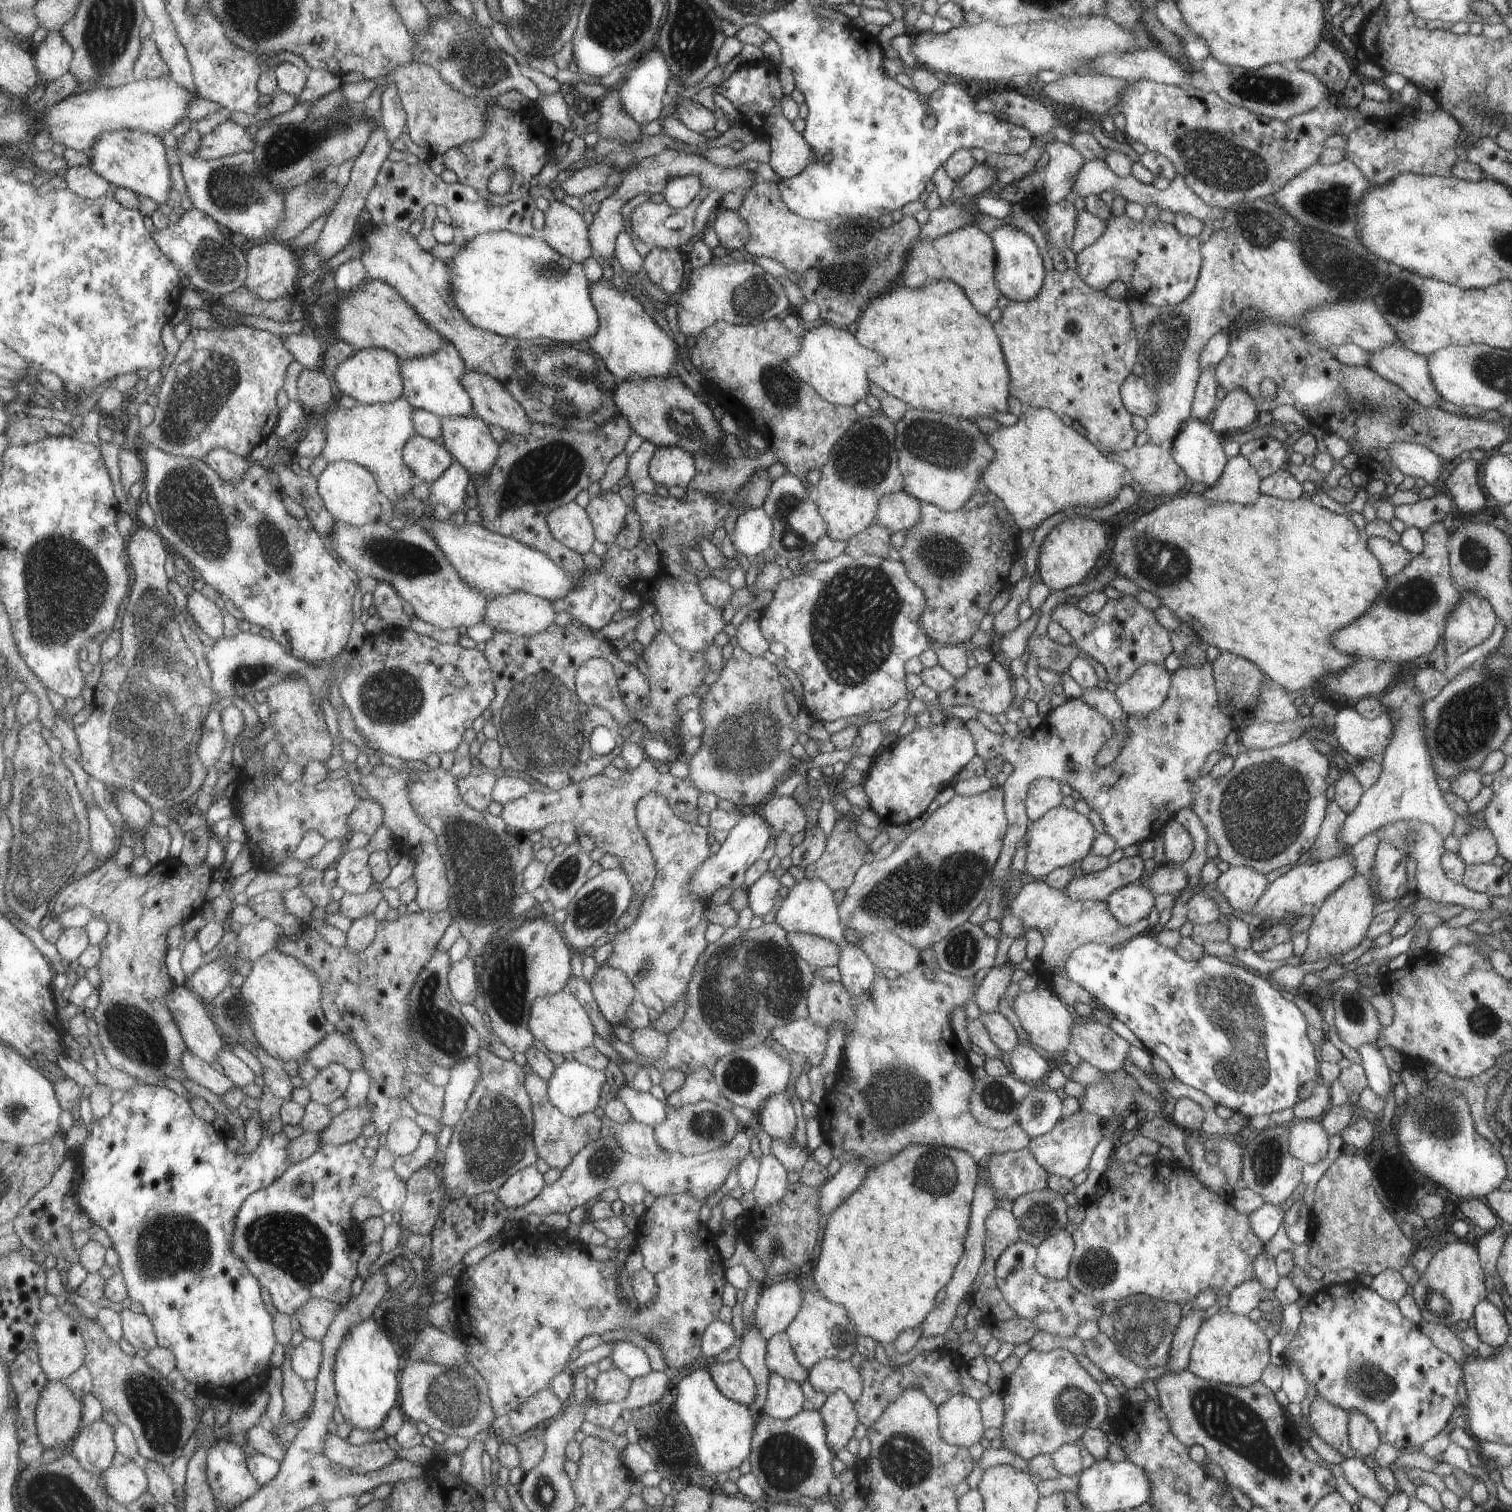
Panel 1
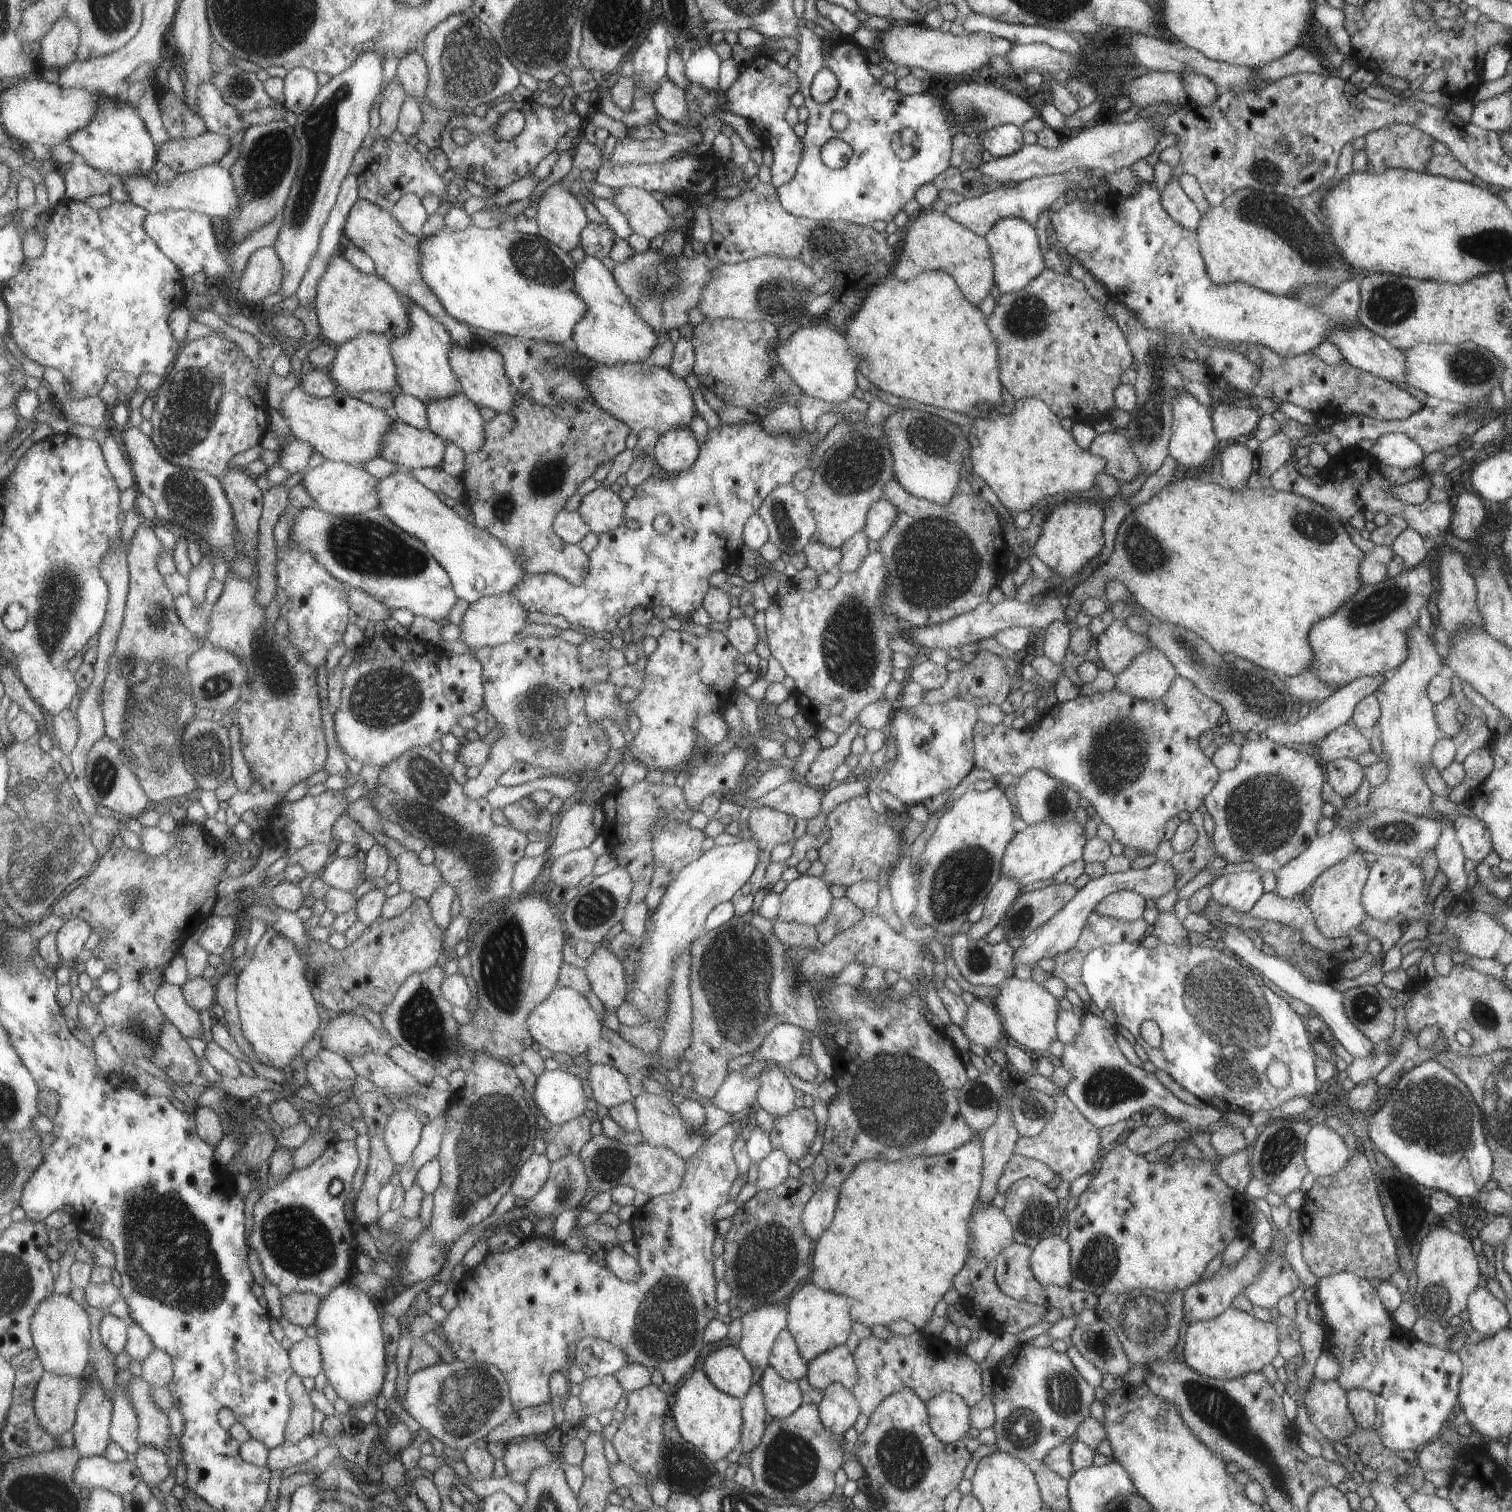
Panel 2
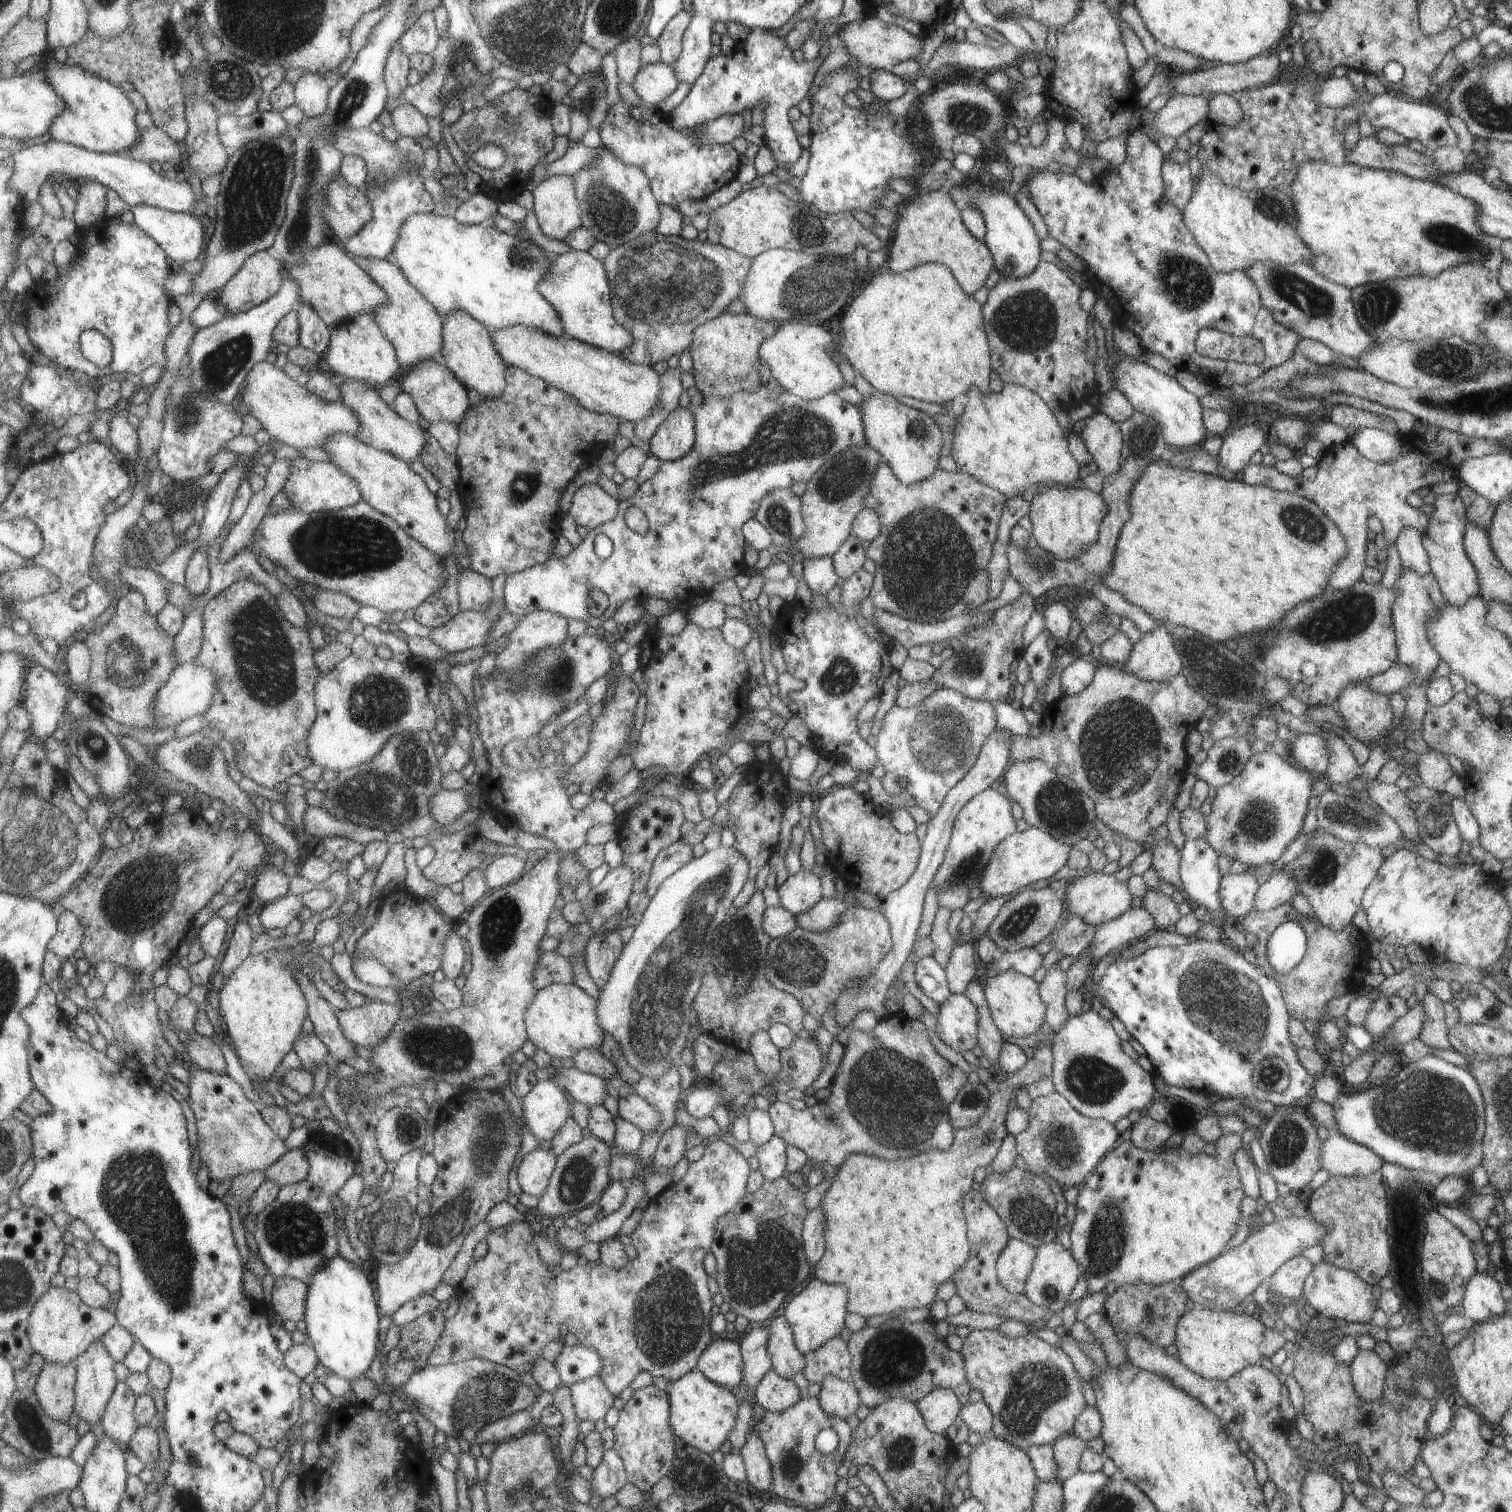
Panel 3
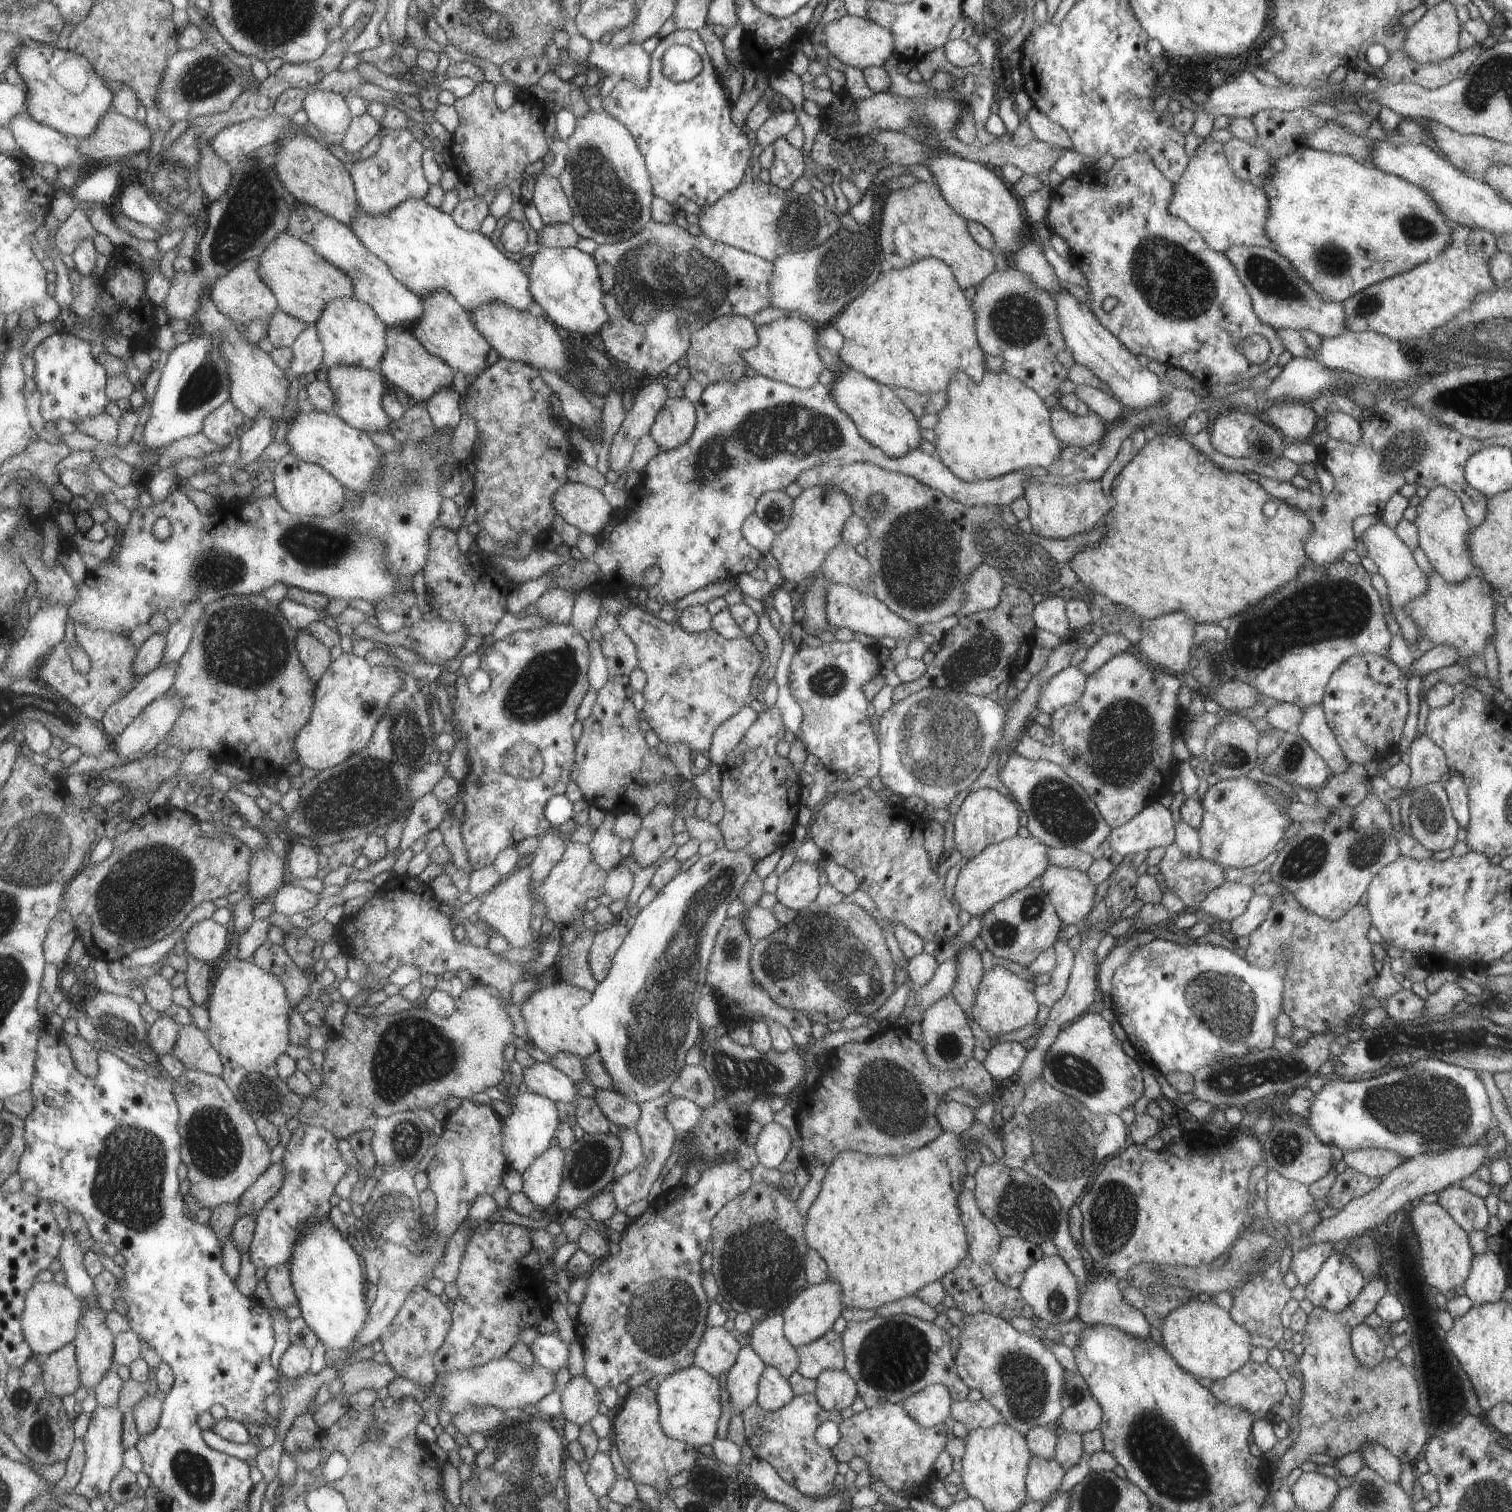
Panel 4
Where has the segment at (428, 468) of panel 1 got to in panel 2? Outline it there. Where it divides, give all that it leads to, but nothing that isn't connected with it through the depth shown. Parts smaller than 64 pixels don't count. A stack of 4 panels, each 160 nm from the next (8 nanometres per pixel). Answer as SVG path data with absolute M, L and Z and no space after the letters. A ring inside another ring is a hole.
M395 421L388 435L384 436L384 443L382 444L380 454L385 460L409 469L436 467L441 465L445 458L446 446L446 439L429 428L421 430L406 422Z

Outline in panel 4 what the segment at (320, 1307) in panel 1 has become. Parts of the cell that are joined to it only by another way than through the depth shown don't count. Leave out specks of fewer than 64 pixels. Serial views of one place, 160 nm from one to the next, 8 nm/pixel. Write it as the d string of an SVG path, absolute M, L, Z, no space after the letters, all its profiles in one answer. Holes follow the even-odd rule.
M285 1263L268 1269L265 1281L273 1296L273 1300L281 1310L285 1310L287 1306L291 1305L299 1306L299 1297L293 1286L289 1264Z

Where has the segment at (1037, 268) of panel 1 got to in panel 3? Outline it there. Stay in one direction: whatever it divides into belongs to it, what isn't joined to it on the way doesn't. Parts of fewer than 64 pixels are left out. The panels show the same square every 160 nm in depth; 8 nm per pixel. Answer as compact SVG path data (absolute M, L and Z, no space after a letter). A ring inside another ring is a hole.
M977 181L970 184L958 183L946 184L946 191L958 209L969 207L977 209L983 217L984 243L993 255L995 267L1001 277L1019 278L1027 276L1039 262L1039 240L1033 232L1031 222L1023 214L1023 210L1017 206L1015 198L1009 194L1003 194L1002 190L989 188Z

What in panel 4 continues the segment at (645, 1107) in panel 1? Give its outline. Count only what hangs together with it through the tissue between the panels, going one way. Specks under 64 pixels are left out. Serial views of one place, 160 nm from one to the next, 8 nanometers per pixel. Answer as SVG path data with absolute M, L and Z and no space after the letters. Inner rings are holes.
M536 1061L523 1069L523 1079L528 1090L549 1097L555 1102L561 1100L576 1104L580 1097L576 1082L551 1063Z

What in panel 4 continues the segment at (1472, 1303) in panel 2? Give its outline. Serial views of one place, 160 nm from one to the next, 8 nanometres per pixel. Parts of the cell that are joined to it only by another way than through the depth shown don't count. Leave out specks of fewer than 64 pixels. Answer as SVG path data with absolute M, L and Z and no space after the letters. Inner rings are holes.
M1487 1249L1473 1256L1468 1278L1462 1285L1465 1295L1474 1305L1497 1302L1507 1286L1497 1254Z

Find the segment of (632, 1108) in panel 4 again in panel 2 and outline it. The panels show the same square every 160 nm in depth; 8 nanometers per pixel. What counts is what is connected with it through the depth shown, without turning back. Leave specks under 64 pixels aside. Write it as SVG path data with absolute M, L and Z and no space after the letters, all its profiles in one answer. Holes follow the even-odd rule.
M643 1091L634 1098L633 1104L638 1110L638 1129L644 1135L644 1140L653 1146L670 1148L677 1156L688 1159L695 1151L699 1150L707 1138L704 1123L697 1127L698 1129L693 1134L687 1134L687 1126L681 1120L677 1107L663 1094L656 1095Z

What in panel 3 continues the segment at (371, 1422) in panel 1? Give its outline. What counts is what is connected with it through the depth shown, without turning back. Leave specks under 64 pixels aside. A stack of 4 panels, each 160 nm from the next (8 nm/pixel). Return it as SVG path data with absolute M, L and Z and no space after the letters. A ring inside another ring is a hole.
M337 1254L313 1272L307 1284L309 1292L305 1322L320 1362L330 1374L347 1381L363 1378L363 1374L371 1368L375 1355L379 1354L377 1344L381 1317L369 1276L359 1265Z

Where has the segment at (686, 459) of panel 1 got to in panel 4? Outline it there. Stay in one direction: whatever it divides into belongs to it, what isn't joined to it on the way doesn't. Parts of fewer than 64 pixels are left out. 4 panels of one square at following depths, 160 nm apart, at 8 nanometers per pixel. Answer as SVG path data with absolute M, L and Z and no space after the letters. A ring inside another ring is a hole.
M684 396L667 399L655 413L651 436L660 451L683 444L696 424L696 407Z

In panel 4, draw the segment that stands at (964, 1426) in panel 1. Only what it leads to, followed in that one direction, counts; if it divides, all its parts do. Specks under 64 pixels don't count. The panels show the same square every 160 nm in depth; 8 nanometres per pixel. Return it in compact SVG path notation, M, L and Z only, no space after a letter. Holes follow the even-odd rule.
M942 1384L929 1385L904 1398L901 1406L914 1421L925 1427L932 1427L949 1416L948 1412L953 1404L949 1393Z

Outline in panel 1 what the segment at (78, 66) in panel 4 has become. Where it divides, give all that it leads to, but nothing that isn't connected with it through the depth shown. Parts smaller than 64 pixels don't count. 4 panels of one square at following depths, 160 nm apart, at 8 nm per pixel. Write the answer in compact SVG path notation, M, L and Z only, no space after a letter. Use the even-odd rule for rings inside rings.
M121 129L101 135L91 150L90 167L117 187L125 187L137 194L148 196L157 204L167 202L172 184L172 170L168 159L168 148L161 136L138 130Z

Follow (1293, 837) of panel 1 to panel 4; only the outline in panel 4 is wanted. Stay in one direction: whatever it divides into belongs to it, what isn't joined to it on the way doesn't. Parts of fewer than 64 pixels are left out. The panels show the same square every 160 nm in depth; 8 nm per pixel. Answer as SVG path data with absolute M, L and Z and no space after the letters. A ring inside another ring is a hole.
M1243 775L1236 779L1218 780L1208 787L1199 800L1204 809L1198 828L1199 857L1222 867L1246 869L1271 852L1291 823L1281 807L1265 794L1265 785L1269 784L1249 780Z

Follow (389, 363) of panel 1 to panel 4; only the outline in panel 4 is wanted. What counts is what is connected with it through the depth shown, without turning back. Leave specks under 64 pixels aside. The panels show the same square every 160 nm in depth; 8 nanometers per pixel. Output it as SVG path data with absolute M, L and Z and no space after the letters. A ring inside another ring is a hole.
M355 297L333 299L316 322L316 329L324 344L323 363L329 369L337 365L353 365L381 372L380 362L388 347L388 326L371 305Z

